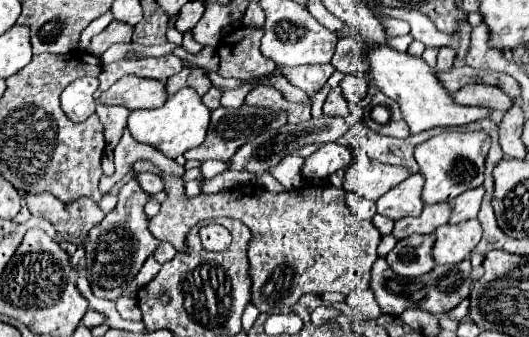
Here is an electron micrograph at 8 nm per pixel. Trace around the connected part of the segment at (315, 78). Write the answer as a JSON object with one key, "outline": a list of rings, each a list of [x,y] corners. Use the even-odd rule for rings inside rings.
{"outline":[[[302,65],[302,67],[276,67],[272,73],[258,77],[258,79],[268,79],[274,75],[282,75],[286,77],[294,87],[300,87],[304,91],[310,91],[310,95],[314,95],[318,89],[324,87],[324,83],[328,81],[328,77],[334,73],[332,65]]]}

